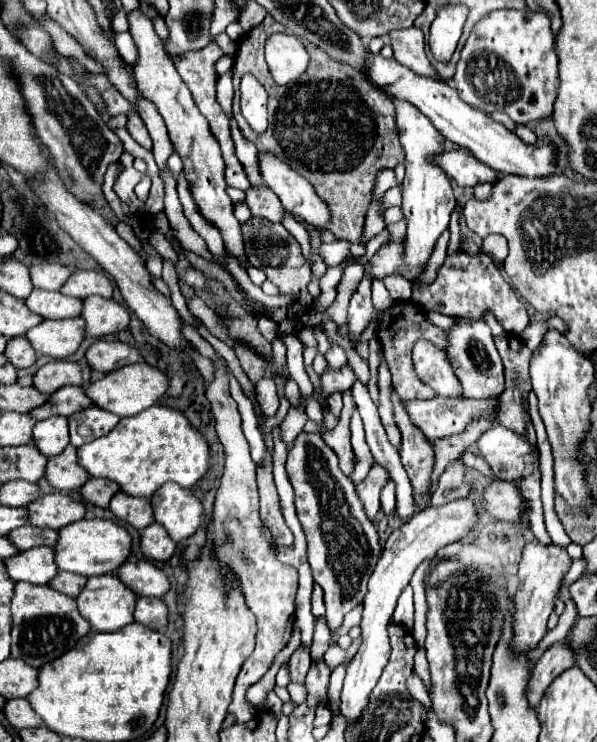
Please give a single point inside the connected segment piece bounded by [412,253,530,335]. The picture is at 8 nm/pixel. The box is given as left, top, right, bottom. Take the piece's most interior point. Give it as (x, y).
(483, 288)

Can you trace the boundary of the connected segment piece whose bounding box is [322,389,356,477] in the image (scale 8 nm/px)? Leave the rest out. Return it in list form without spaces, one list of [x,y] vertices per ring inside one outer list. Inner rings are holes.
[[[350,389],[342,393],[343,408],[338,425],[331,431],[324,431],[322,438],[325,443],[333,449],[339,461],[339,467],[344,475],[352,475],[354,471],[354,452],[350,441],[350,419],[356,404],[352,399]]]

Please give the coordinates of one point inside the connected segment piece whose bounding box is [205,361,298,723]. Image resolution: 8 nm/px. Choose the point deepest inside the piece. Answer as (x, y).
(239, 539)

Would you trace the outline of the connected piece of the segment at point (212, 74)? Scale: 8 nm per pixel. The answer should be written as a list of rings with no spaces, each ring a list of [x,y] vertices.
[[[212,41],[208,47],[200,49],[198,51],[190,51],[182,55],[181,57],[176,57],[174,59],[174,65],[182,77],[182,81],[188,85],[190,93],[194,95],[194,101],[200,109],[200,113],[208,119],[208,125],[210,125],[210,131],[214,135],[214,139],[220,143],[222,147],[222,157],[224,157],[224,163],[226,163],[226,183],[230,187],[250,187],[248,179],[246,179],[246,173],[240,165],[240,161],[236,159],[234,155],[234,141],[230,137],[230,119],[222,113],[218,101],[216,101],[216,81],[218,81],[218,73],[214,69],[214,63],[218,61],[218,57],[222,57],[220,53],[220,47]]]

